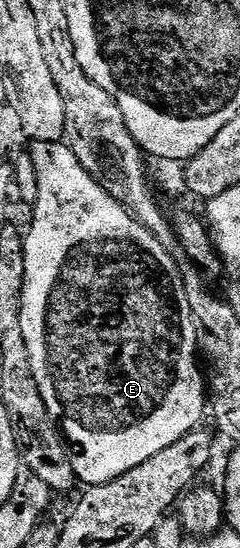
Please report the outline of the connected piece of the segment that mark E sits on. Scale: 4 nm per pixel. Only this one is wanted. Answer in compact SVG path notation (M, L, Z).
M36 141L29 147L31 149L28 150L28 156L34 164L39 197L32 206L34 226L31 227L30 234L27 232L24 237L26 258L20 331L24 331L24 343L28 347L28 359L32 363L32 375L40 387L40 395L44 395L44 403L51 417L60 419L60 432L72 446L70 462L75 478L81 484L83 481L83 486L86 487L103 485L112 479L120 479L120 475L132 471L132 467L140 467L140 463L148 463L152 455L160 455L164 447L172 447L176 439L184 439L184 435L199 428L201 421L198 420L201 419L202 412L207 412L208 409L208 385L200 368L198 344L194 339L192 307L188 303L186 284L173 255L154 240L152 231L138 224L137 219L130 215L129 209L124 208L111 193L98 185L97 179L83 167L80 159L76 159L69 144Z

